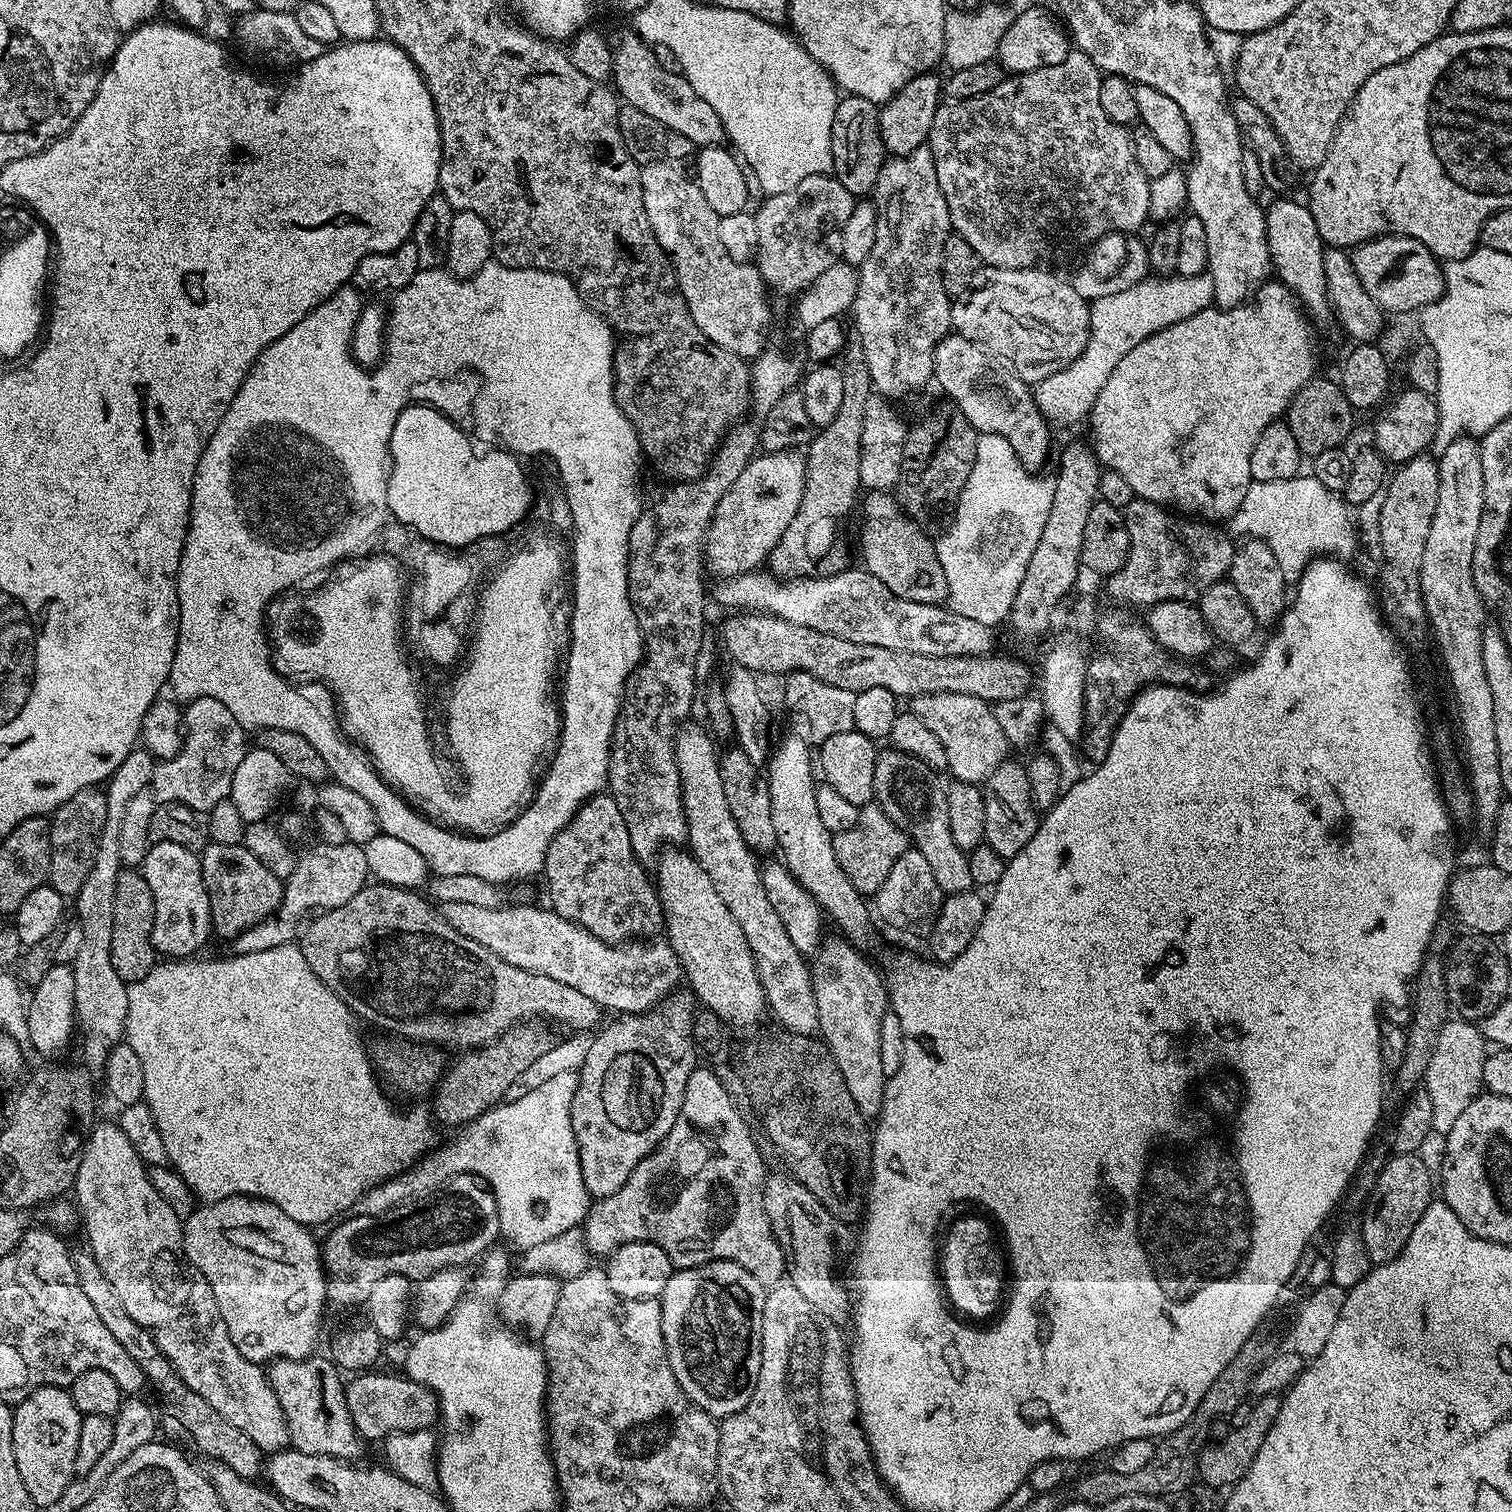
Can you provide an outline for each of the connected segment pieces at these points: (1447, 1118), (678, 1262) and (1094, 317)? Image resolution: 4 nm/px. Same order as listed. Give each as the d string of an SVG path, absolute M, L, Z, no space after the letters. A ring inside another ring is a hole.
M1449 1018L1441 1026L1434 1042L1434 1050L1422 1079L1422 1088L1428 1098L1428 1109L1432 1112L1432 1131L1447 1134L1450 1126L1484 1088L1484 1059L1489 1049L1479 1027L1471 1020Z
M697 1066L693 1070L690 1082L686 1082L682 1110L678 1110L678 1118L670 1134L666 1134L653 1152L634 1166L634 1174L626 1178L622 1190L597 1199L589 1207L582 1231L593 1257L607 1258L618 1246L641 1240L662 1246L676 1270L697 1268L700 1264L712 1264L716 1260L729 1260L754 1274L754 1278L758 1278L766 1290L776 1287L785 1279L784 1251L782 1246L778 1246L770 1218L766 1218L764 1160L736 1104L737 1101L724 1089L724 1083L715 1071L711 1072L704 1066Z
M1149 278L1122 291L1120 300L1111 295L1091 303L1091 330L1082 354L1070 366L1050 375L1033 389L1035 404L1049 423L1070 426L1082 419L1085 421L1118 362L1139 342L1146 340L1145 336L1140 336L1140 328L1152 328L1154 333L1166 328L1165 324L1152 324L1152 320L1148 320L1148 288L1156 288L1156 278Z

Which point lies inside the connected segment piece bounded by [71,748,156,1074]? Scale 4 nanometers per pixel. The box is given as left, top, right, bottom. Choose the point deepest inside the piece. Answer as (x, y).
(101, 998)

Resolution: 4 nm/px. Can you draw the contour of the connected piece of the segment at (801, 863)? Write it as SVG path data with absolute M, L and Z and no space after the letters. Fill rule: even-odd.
M789 734L781 744L779 741L774 755L767 761L766 775L772 795L770 814L774 817L776 848L784 855L781 856L783 864L811 894L814 902L818 902L825 917L831 923L833 920L851 943L865 946L872 940L874 916L869 901L858 890L854 890L850 878L846 878L846 870L842 870L842 866L838 866L838 858L834 858L833 833L822 826L814 799L818 776L814 771L814 752L808 741L795 734Z

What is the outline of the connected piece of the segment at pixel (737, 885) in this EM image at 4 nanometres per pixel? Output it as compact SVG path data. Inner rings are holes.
M685 723L676 733L676 765L688 827L687 847L702 870L710 874L710 882L714 882L714 890L718 890L722 902L726 902L726 910L734 914L734 922L742 926L742 934L746 934L746 942L754 954L758 978L762 982L771 1015L772 1012L776 1015L785 1033L805 1038L815 1037L819 1033L820 1023L818 1002L814 1002L813 969L798 946L790 942L790 934L770 904L766 886L762 886L761 865L756 864L757 857L742 838L742 830L738 830L738 822L734 822L730 814L726 793L722 791L717 741L703 723L692 723Z

